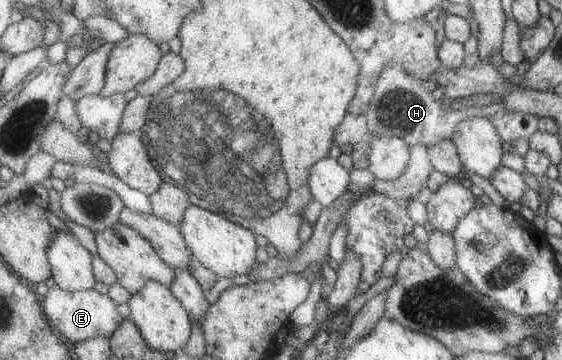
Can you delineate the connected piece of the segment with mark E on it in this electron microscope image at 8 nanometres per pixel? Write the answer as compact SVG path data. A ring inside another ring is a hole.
M54 285L43 298L43 312L64 337L73 344L92 340L96 337L109 338L124 324L122 314L116 308L118 304L107 294L100 294L96 290L66 292L60 286Z

